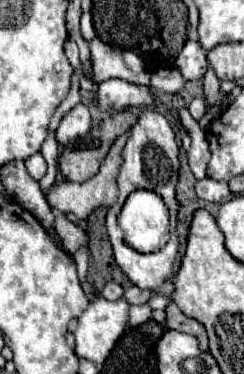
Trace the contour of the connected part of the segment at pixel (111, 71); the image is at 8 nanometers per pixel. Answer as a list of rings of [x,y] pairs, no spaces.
[[[93,39],[89,43],[95,83],[103,83],[105,79],[125,79],[137,85],[149,85],[150,73],[145,71],[143,59],[129,49],[115,49],[105,45],[101,39]]]

